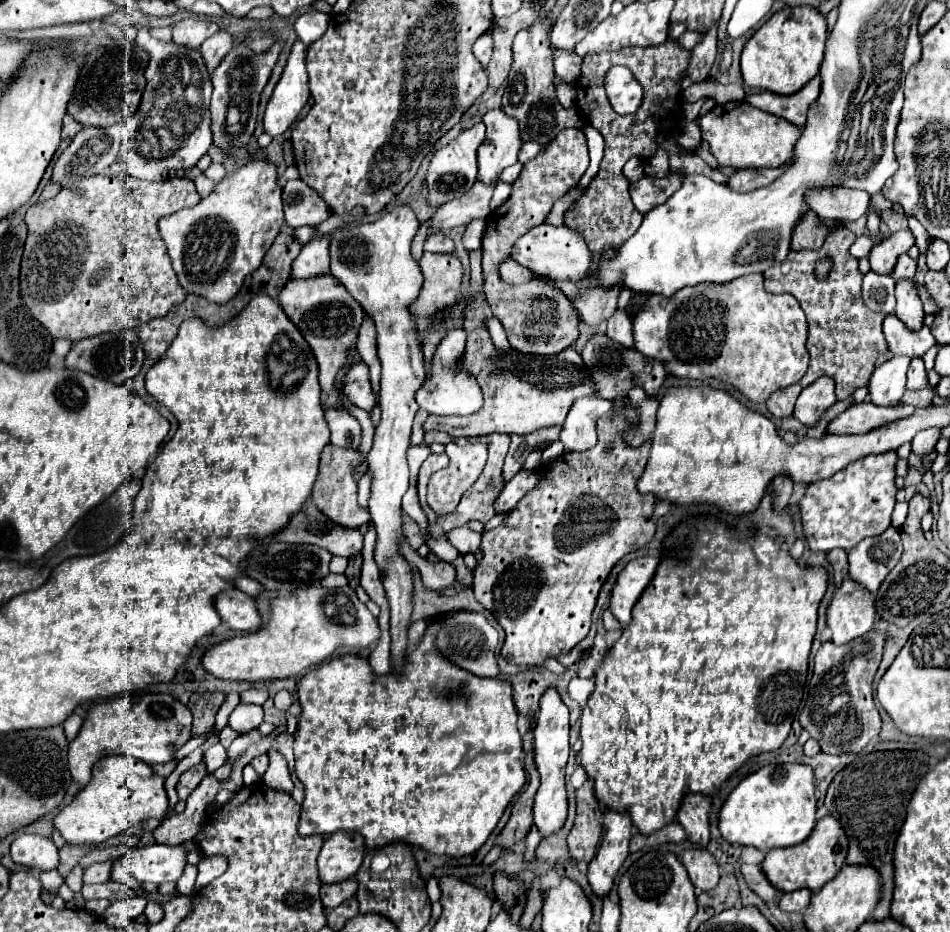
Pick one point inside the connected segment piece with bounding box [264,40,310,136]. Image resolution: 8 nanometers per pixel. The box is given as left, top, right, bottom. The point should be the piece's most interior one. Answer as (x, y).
(291, 93)

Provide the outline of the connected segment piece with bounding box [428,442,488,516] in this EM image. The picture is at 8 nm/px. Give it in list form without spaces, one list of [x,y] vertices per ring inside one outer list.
[[[454,442],[446,444],[446,454],[450,456],[448,468],[432,474],[428,482],[428,506],[440,516],[456,512],[462,492],[474,484],[478,470],[484,468],[488,456],[484,444],[460,448]]]

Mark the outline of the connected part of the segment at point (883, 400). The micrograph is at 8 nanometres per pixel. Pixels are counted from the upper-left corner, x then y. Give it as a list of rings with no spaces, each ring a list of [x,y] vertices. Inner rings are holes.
[[[894,356],[874,370],[868,384],[868,398],[874,406],[898,406],[906,392],[906,372],[910,358]]]

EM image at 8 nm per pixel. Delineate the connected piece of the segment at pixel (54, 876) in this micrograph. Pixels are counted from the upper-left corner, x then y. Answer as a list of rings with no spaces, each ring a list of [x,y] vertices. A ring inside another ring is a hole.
[[[56,870],[40,872],[40,882],[42,882],[42,890],[44,892],[52,892],[52,894],[56,894],[58,888],[64,884],[64,880],[60,878],[60,874]]]

